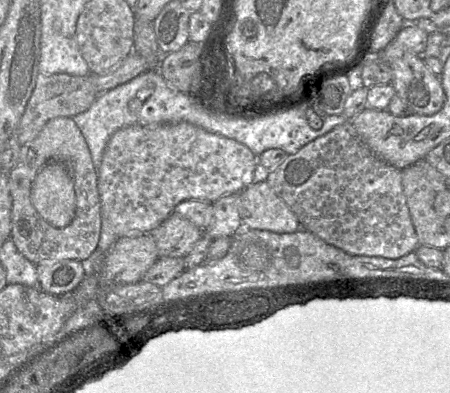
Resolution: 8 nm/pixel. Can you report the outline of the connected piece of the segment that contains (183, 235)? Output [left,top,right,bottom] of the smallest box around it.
[150,212,202,257]

